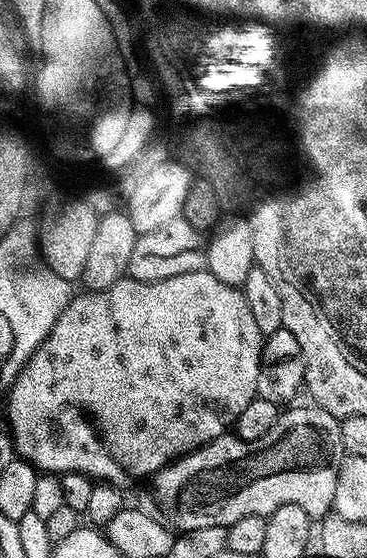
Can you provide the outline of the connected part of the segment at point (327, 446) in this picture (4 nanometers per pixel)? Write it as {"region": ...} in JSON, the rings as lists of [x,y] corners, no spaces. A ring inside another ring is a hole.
{"region":[[[308,406],[309,408],[293,408],[290,412],[282,411],[278,415],[275,426],[271,426],[271,430],[267,430],[267,434],[263,434],[263,438],[255,438],[255,442],[247,442],[239,439],[236,434],[226,434],[215,438],[210,444],[203,444],[199,448],[194,448],[192,452],[187,452],[183,456],[177,457],[173,463],[165,468],[160,468],[154,472],[148,481],[149,489],[145,492],[145,497],[139,500],[140,507],[149,512],[151,518],[155,518],[160,524],[166,524],[170,529],[177,532],[186,532],[187,530],[199,530],[199,526],[223,526],[228,528],[229,525],[239,522],[239,518],[251,518],[252,516],[269,517],[272,512],[279,510],[279,506],[299,506],[302,510],[307,510],[307,514],[311,518],[324,518],[333,512],[333,499],[335,498],[335,478],[339,478],[339,466],[341,465],[341,457],[346,455],[345,447],[341,441],[341,420],[338,417],[327,414],[327,410],[316,406]]]}

